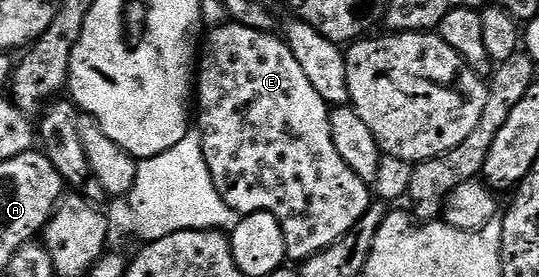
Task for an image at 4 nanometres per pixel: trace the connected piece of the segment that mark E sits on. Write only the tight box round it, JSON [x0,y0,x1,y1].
[196,21,372,261]

